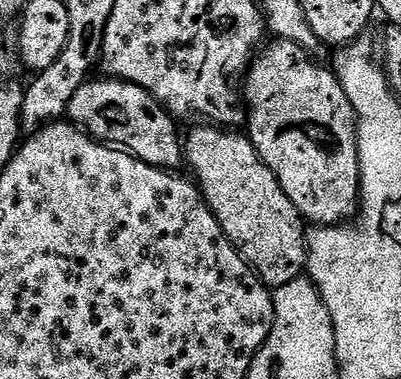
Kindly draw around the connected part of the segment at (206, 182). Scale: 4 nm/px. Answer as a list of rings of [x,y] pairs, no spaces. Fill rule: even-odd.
[[[197,125],[193,132],[183,139],[183,159],[193,170],[195,180],[205,204],[219,221],[227,241],[243,257],[243,261],[261,278],[262,283],[270,289],[287,285],[287,281],[302,278],[307,267],[307,223],[301,218],[299,209],[291,205],[291,197],[283,193],[275,173],[267,169],[267,165],[253,148],[253,143],[241,133],[233,129],[222,129],[212,125]]]

